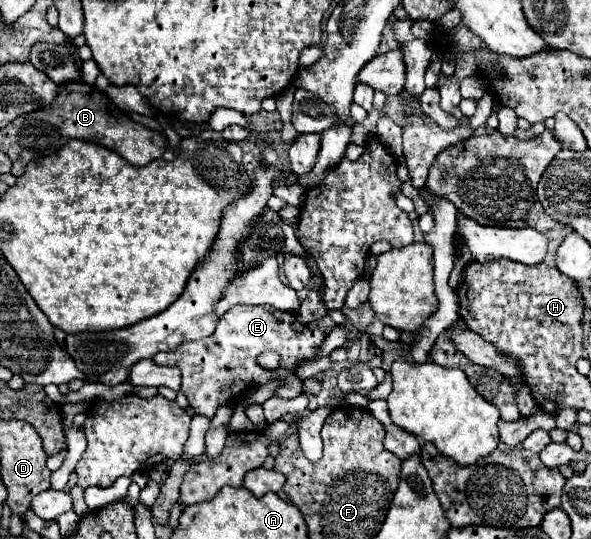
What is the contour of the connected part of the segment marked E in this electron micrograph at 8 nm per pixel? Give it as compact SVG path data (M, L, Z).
M235 305L231 307L217 323L217 329L211 337L185 343L173 353L157 353L153 361L157 365L177 365L183 371L183 385L181 391L187 395L189 405L195 407L199 415L205 415L213 419L219 405L225 403L237 403L241 395L247 393L253 385L263 385L271 381L275 375L285 379L287 383L279 387L279 397L293 399L301 393L301 381L293 375L291 369L279 369L277 373L267 373L257 365L257 355L263 351L275 351L281 355L283 365L297 365L299 361L311 361L319 345L325 339L325 333L315 327L305 327L303 333L295 333L291 329L291 323L295 319L295 313L279 311L269 305Z

